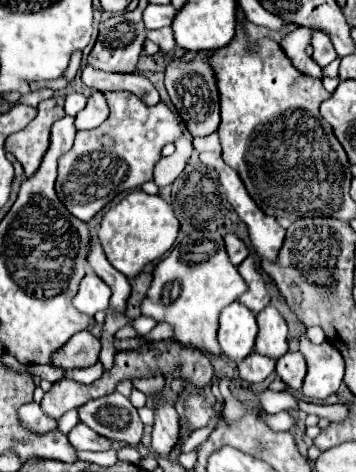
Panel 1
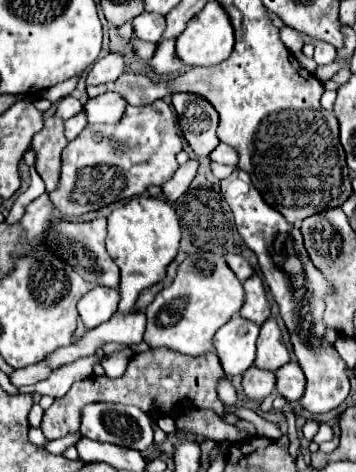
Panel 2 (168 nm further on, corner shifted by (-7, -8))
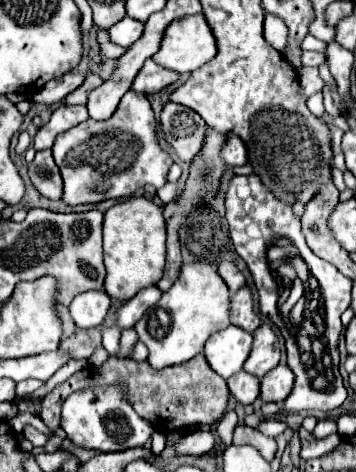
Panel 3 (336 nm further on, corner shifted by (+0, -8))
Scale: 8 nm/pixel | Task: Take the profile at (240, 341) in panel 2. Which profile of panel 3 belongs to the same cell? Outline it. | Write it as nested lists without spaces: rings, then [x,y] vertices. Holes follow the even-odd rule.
[[[228,326],[208,338],[204,346],[204,356],[218,376],[230,378],[232,374],[242,370],[242,364],[246,362],[250,348],[252,348],[252,334]]]

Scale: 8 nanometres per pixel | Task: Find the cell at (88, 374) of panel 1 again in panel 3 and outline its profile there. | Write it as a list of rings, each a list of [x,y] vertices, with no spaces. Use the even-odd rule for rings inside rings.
[[[126,328],[124,334],[122,334],[122,356],[128,356],[128,352],[134,348],[134,344],[138,342],[138,336],[136,336],[136,330],[134,328]]]

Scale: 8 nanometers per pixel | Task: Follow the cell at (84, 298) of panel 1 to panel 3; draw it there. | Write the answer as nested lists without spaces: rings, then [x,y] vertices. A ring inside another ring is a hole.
[[[90,290],[78,294],[70,304],[70,316],[78,328],[94,328],[102,324],[112,300],[104,290]]]

